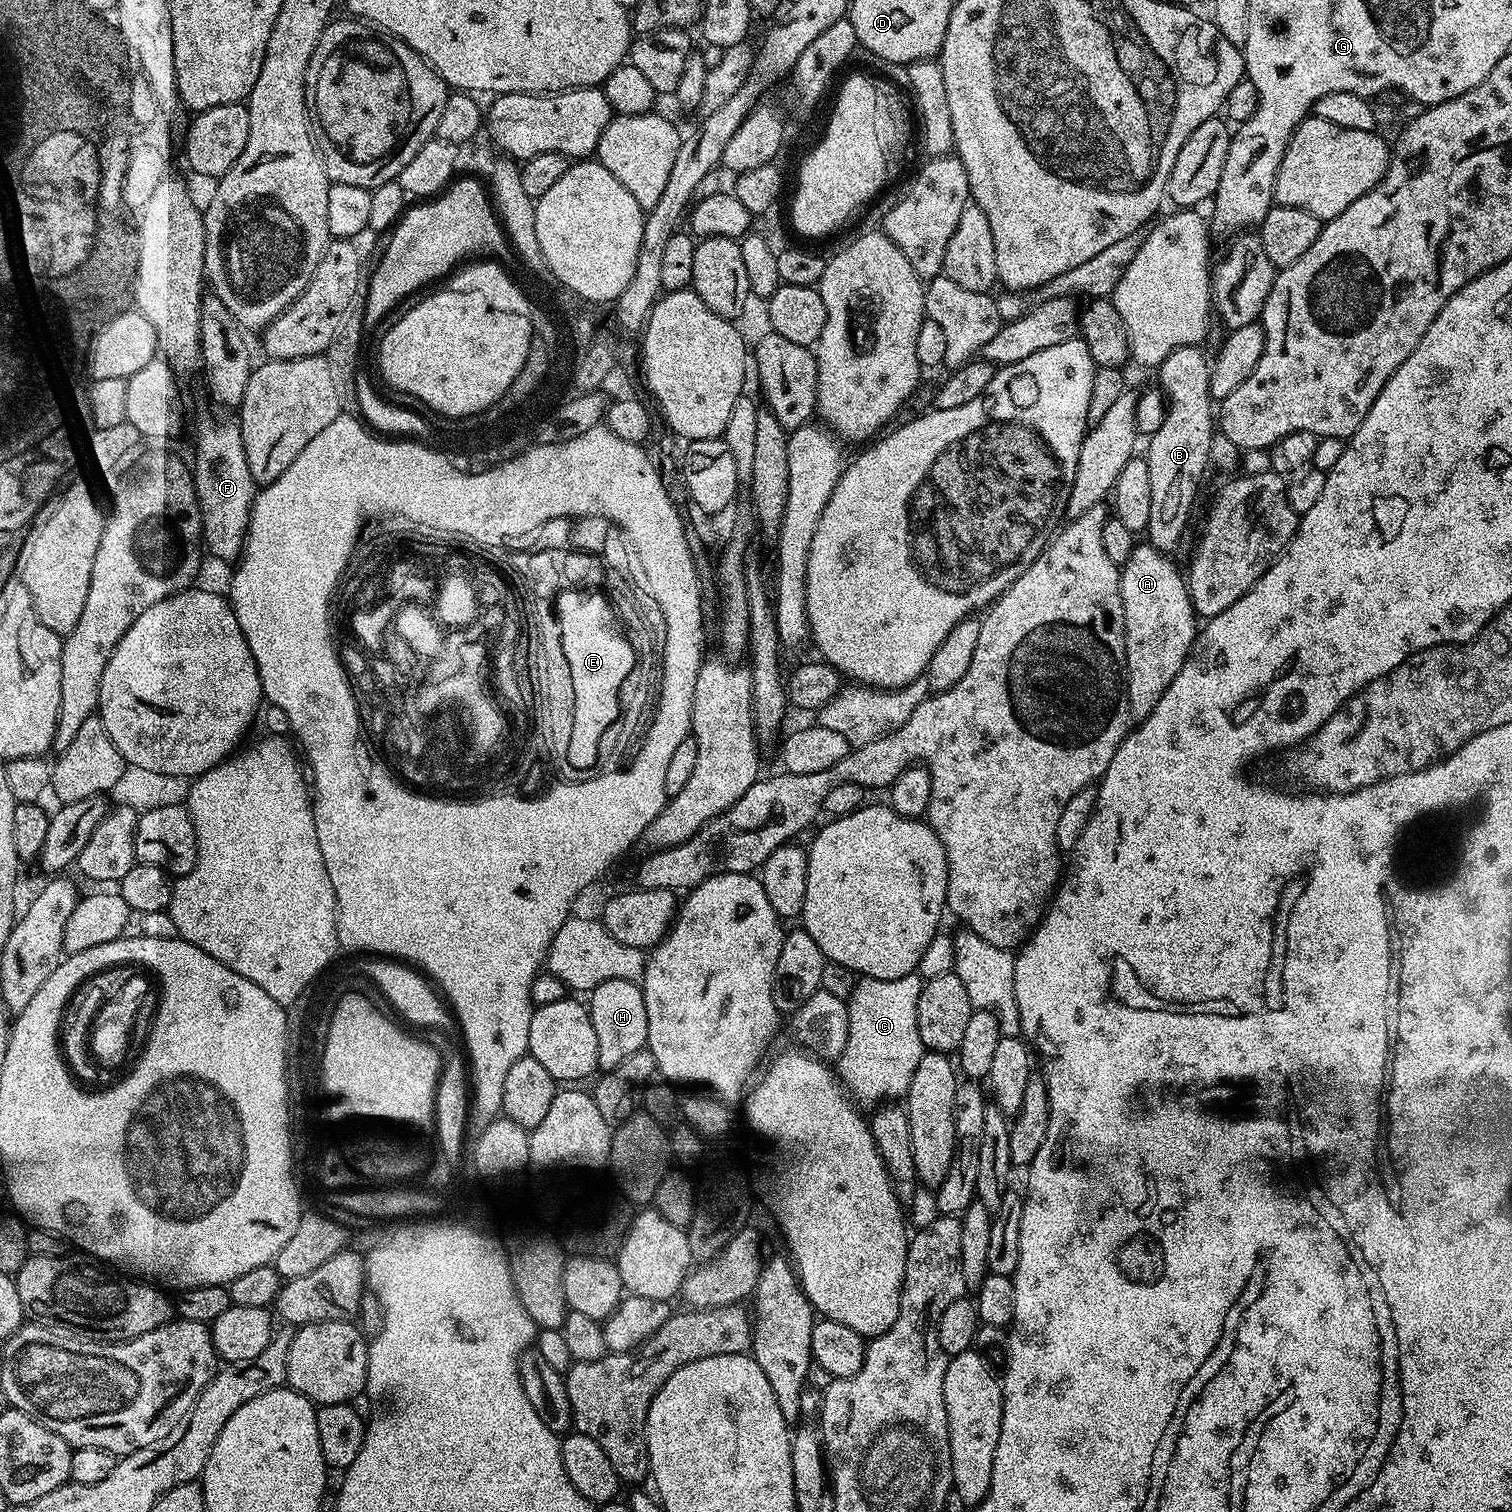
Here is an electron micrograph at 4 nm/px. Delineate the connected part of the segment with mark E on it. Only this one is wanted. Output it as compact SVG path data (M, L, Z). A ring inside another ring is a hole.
M585 591L581 596L568 595L560 600L560 616L564 623L565 648L571 660L572 677L576 684L576 712L578 719L573 728L572 744L568 751L571 765L592 765L599 726L608 724L616 712L616 690L632 661L628 644L613 632L604 607L603 591ZM596 704L600 704L600 717L596 717Z

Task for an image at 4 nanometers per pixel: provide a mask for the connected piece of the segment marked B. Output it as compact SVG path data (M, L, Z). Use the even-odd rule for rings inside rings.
M1195 344L1182 346L1167 356L1158 369L1158 387L1168 401L1168 409L1162 426L1146 440L1150 470L1150 522L1146 540L1165 554L1172 554L1179 546L1200 492L1200 479L1212 460L1214 401L1208 381L1210 360L1207 355L1204 357L1204 350Z

